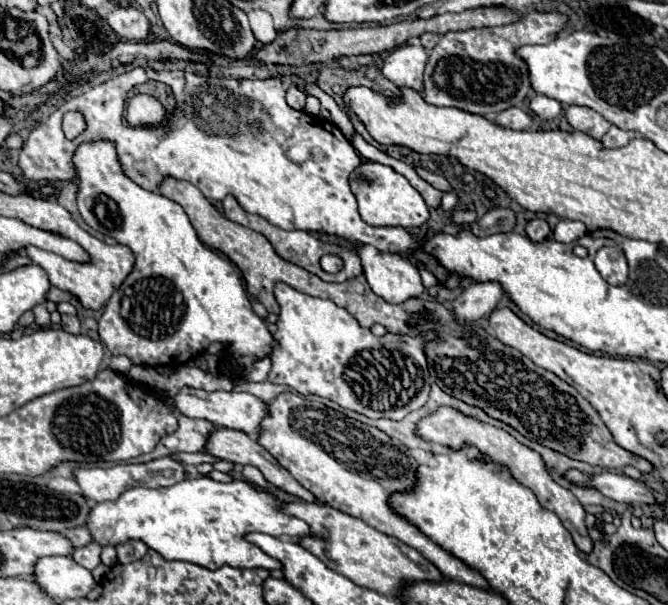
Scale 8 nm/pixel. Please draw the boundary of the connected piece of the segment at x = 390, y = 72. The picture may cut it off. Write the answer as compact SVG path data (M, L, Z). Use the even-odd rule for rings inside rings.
M402 45L384 59L382 73L396 87L412 87L422 93L422 73L426 61L428 53L422 45Z

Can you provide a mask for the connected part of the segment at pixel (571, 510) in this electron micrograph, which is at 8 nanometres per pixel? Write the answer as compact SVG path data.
M440 407L436 413L424 417L424 419L418 423L418 433L420 433L420 437L424 437L424 439L430 441L430 443L442 445L442 447L450 447L450 449L454 449L454 451L464 449L464 447L476 447L478 453L482 455L482 461L490 461L490 463L494 463L494 465L498 465L498 467L508 467L508 473L512 475L512 479L516 479L520 485L528 487L528 489L536 495L538 503L540 503L544 509L556 513L556 515L560 517L560 521L564 523L564 527L572 533L576 547L578 547L584 555L590 555L594 543L592 543L592 539L590 539L590 535L588 535L588 529L586 529L586 525L584 525L584 515L586 515L586 513L584 513L582 505L576 501L576 497L574 497L568 489L560 487L558 483L554 483L554 481L550 479L550 475L548 475L548 471L544 469L544 463L542 463L542 459L540 459L540 455L538 455L536 451L524 447L522 443L518 443L518 441L516 441L512 435L508 435L506 431L496 429L496 427L492 427L492 425L486 425L486 423L482 423L482 421L476 421L476 419L472 419L472 417L466 417L466 415L462 415L462 413L458 413L456 409L450 409L450 407Z

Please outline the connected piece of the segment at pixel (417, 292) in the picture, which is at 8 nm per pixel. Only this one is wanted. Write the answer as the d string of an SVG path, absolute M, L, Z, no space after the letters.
M358 247L364 275L376 295L388 303L404 303L406 299L420 297L424 285L418 269L404 257L382 253L376 247Z

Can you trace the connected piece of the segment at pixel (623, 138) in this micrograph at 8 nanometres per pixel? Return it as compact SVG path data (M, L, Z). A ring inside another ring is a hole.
M610 127L610 131L600 139L602 141L602 145L604 147L608 147L608 149L612 149L612 147L622 147L622 145L626 145L630 139L634 139L634 137L638 137L640 133L638 131L624 131L624 129L618 129L618 127Z

